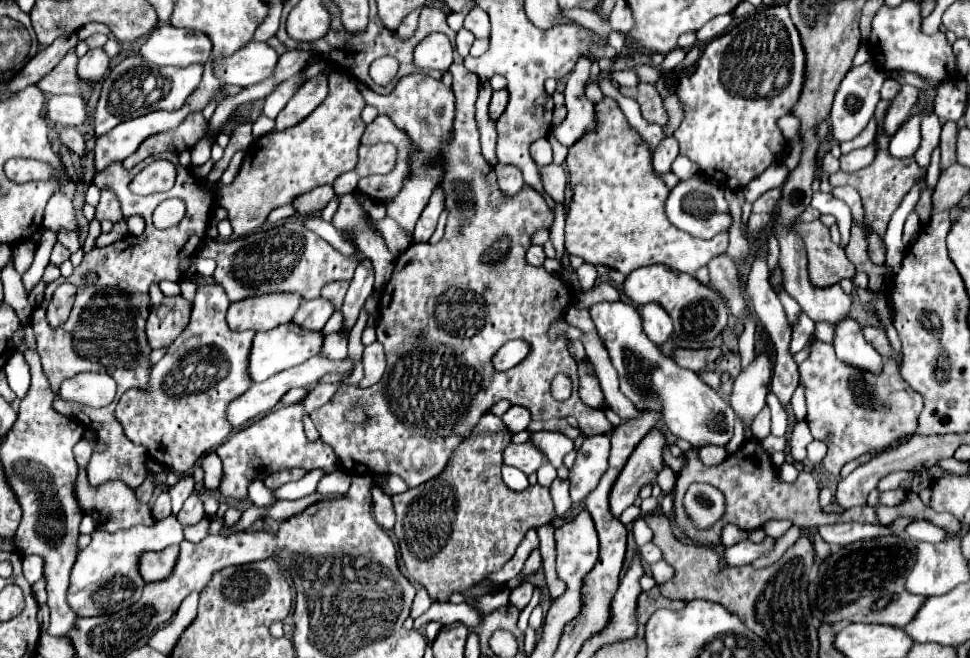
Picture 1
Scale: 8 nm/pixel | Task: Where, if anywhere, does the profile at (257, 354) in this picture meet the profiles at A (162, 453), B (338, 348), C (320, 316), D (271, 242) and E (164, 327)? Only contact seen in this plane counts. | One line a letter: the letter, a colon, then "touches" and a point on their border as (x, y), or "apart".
A: touches (248, 358)
B: touches (322, 346)
C: touches (305, 328)
D: apart
E: apart

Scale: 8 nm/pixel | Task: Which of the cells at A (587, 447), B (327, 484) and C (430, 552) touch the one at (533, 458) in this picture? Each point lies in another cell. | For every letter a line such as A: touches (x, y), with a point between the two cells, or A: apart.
A: apart
B: apart
C: touches (504, 450)

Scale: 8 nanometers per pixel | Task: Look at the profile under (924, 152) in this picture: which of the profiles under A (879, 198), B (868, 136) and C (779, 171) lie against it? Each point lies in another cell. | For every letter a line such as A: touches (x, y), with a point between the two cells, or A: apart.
A: touches (918, 164)
B: apart
C: apart

